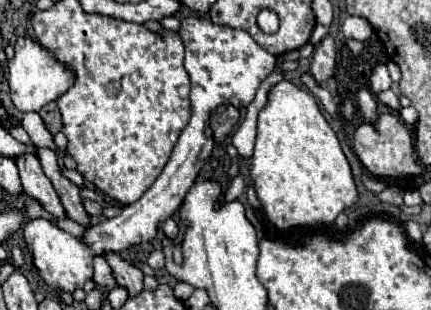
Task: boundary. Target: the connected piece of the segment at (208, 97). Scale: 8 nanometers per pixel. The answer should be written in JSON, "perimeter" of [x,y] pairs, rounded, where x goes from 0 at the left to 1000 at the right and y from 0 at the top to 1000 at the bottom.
{"perimeter":[[[432,55],[422,61],[422,87],[413,100],[427,152],[427,223],[441,248],[441,332],[445,332],[445,377],[441,397],[418,429],[399,506],[385,526],[371,571],[357,597],[311,655],[292,661],[269,700],[223,719],[195,745],[190,765],[172,765],[107,706],[74,706],[56,726],[56,765],[65,803],[74,810],[79,855],[88,887],[102,900],[107,919],[144,939],[172,939],[195,926],[204,900],[218,887],[218,829],[246,816],[278,816],[306,790],[348,777],[371,713],[399,700],[418,668],[427,629],[450,590],[450,571],[464,558],[469,532],[492,494],[497,442],[487,410],[487,371],[510,339],[538,339],[548,352],[575,345],[589,319],[603,268],[636,229],[640,184],[617,171],[571,100],[538,94],[520,81],[501,81],[473,55]]]}

